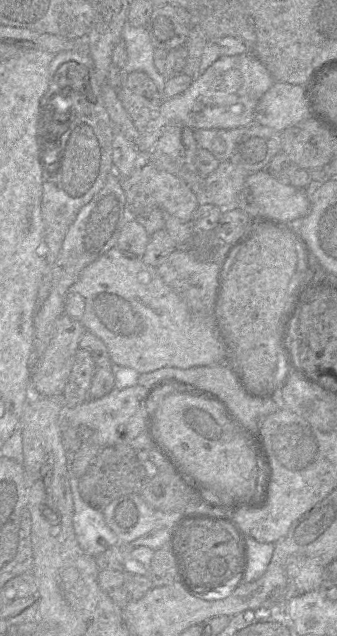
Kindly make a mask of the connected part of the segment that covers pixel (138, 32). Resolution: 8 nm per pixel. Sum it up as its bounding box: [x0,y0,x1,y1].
[121,21,166,93]

